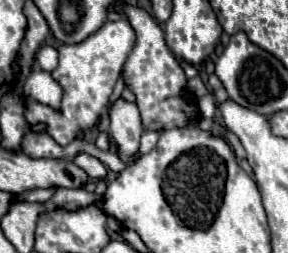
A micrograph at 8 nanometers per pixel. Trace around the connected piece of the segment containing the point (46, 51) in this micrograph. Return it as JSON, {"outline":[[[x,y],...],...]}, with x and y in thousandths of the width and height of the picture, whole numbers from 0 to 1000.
{"outline":[[[142,182],[122,229],[128,229],[128,253],[163,285],[184,285],[198,269],[198,198],[184,182]]]}

